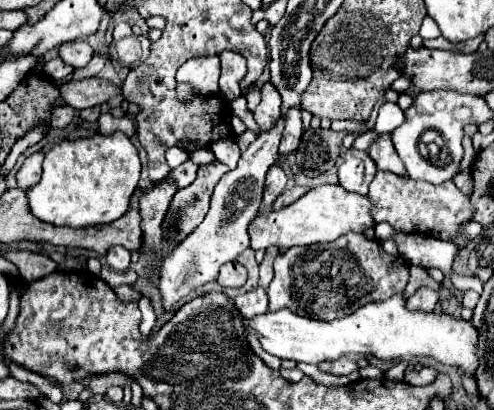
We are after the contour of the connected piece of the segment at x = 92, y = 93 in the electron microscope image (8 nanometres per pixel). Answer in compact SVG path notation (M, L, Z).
M90 77L90 79L70 79L58 85L60 89L60 97L66 105L74 107L74 109L86 109L86 107L96 107L102 105L104 101L108 101L112 95L120 95L120 91L108 83L102 81L98 77Z

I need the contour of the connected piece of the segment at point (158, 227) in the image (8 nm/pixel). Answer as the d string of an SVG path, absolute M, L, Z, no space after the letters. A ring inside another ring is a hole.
M164 179L148 193L140 197L140 217L142 217L142 231L144 231L144 247L158 249L162 245L162 221L166 217L168 205L176 193L176 185Z

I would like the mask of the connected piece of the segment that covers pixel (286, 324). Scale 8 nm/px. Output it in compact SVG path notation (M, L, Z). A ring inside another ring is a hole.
M400 295L372 303L356 309L352 315L336 321L314 321L300 315L294 315L290 309L268 311L260 317L244 319L246 333L254 333L262 345L262 349L278 359L306 361L318 365L320 361L330 361L336 357L344 357L348 353L374 355L378 359L396 359L396 357L412 357L418 363L424 359L436 359L442 365L464 371L474 377L478 367L476 357L476 341L478 333L470 321L452 319L442 313L424 313L424 311L408 311L406 299Z

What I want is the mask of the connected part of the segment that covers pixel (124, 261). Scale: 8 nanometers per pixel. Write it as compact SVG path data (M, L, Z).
M116 245L108 251L106 255L106 261L108 265L114 269L114 271L126 271L130 267L130 251L126 251L124 247Z

